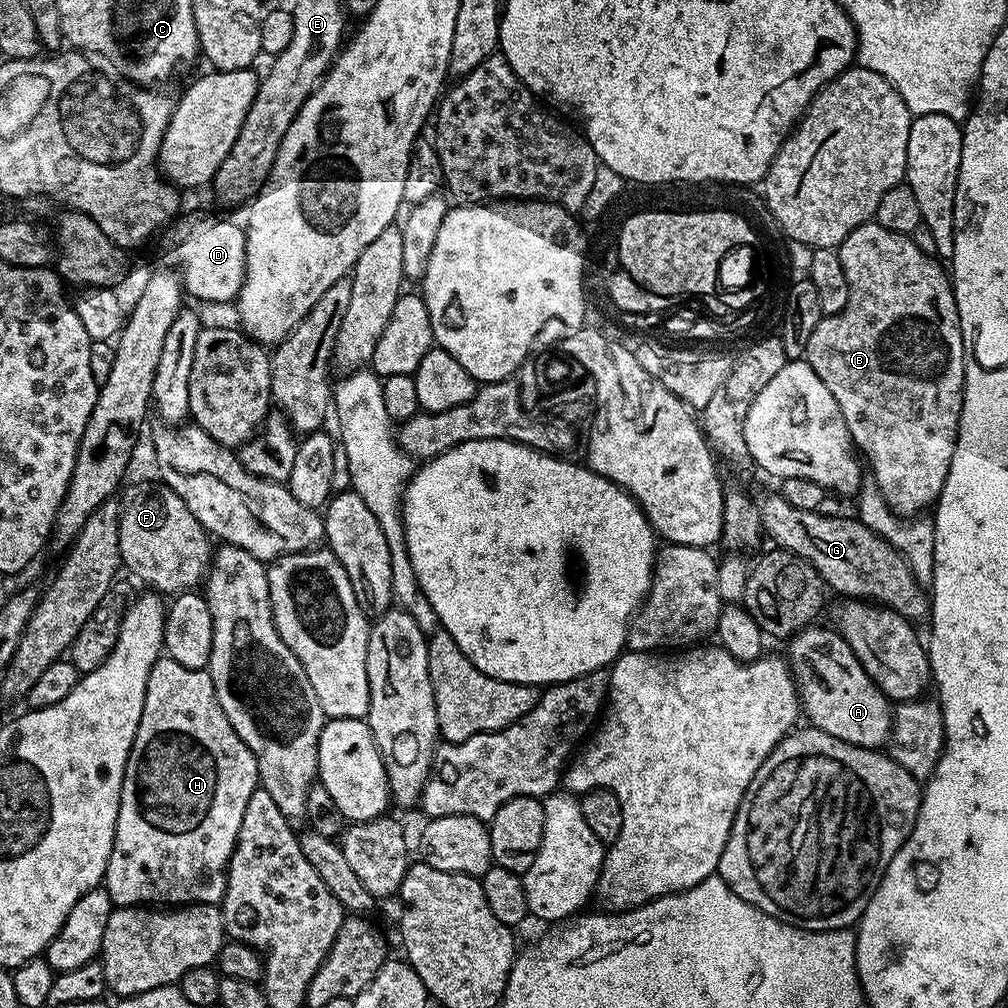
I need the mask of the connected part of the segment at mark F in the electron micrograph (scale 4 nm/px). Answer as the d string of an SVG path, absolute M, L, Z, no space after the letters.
M136 484L133 488L123 489L118 530L123 567L148 584L144 586L160 594L195 589L207 577L214 551L213 541L202 522L190 514L190 506L186 506L186 502L182 502L167 484L156 484Z

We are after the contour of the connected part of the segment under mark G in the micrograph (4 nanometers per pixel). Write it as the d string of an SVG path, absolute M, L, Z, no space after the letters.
M779 491L761 499L759 506L767 539L772 539L777 549L793 552L812 563L831 591L833 588L841 592L844 598L883 604L913 622L929 619L929 593L925 585L917 582L903 552L870 530L859 518L848 514L823 516L818 511L798 510L798 506L792 506Z

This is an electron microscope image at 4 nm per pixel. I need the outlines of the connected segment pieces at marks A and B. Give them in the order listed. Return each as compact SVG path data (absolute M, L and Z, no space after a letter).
M804 627L792 636L786 653L795 676L802 712L806 720L808 716L807 723L826 734L834 734L834 738L842 738L842 742L850 742L859 748L883 749L889 743L892 734L893 705L883 690L866 674L862 662L856 657L854 650L850 650L850 646L839 631L832 629L831 632L828 628L816 627Z
M875 222L858 226L842 241L838 251L842 270L846 270L850 298L838 314L820 319L814 334L810 334L810 342L806 346L804 356L808 365L814 370L814 374L818 374L818 378L822 378L826 390L830 390L830 394L834 394L834 402L838 402L838 410L842 410L842 418L846 418L846 426L852 435L852 443L862 453L867 467L868 464L872 467L871 479L881 490L886 505L899 516L918 516L925 510L931 509L939 500L940 491L946 482L946 474L950 474L950 462L954 458L956 449L956 435L960 432L960 411L964 405L964 347L962 346L962 330L958 318L956 296L952 292L952 282L945 265L935 255L923 252L913 242L911 235L903 236L897 232L891 232Z

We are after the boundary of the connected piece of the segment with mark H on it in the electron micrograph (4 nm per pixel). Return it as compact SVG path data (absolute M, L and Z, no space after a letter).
M161 658L154 666L154 670L150 670L150 682L146 682L146 702L142 706L142 718L138 722L134 746L126 762L114 842L102 881L102 886L110 894L113 905L118 908L186 904L219 905L224 899L224 891L228 885L228 863L238 842L238 830L242 830L242 814L246 814L246 802L250 802L250 794L254 794L259 782L260 775L254 754L246 746L246 742L242 742L242 738L234 734L230 718L226 718L226 714L222 714L222 706L218 706L218 694L214 690L212 675L205 669L187 668L173 660Z

